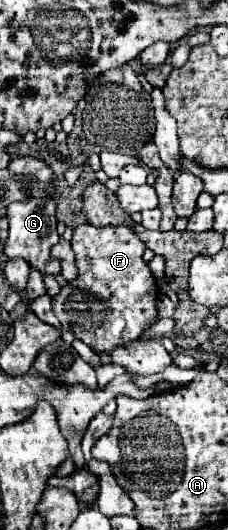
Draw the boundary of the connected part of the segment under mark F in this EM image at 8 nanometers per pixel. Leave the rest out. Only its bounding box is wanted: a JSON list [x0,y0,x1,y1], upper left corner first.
[52,224,158,354]

